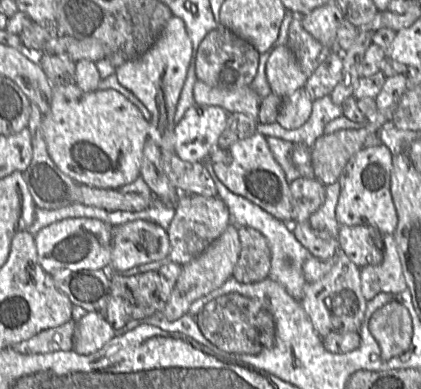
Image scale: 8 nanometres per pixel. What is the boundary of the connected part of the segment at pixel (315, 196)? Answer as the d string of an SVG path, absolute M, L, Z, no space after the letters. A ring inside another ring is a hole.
M299 177L289 187L292 195L292 223L308 220L324 202L325 185L316 178Z

